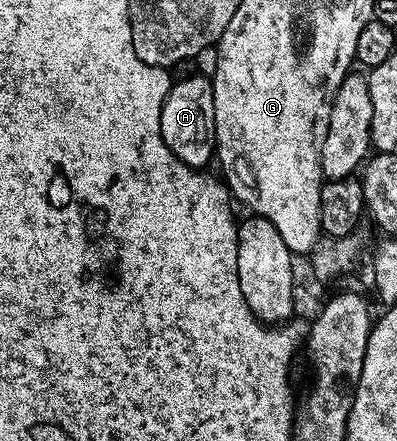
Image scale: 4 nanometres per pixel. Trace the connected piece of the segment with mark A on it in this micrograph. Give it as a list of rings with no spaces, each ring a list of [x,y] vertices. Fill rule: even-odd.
[[[208,75],[189,76],[170,87],[161,107],[161,137],[163,142],[189,168],[206,167],[208,160],[215,156],[217,139],[215,138],[215,98],[213,81]]]

